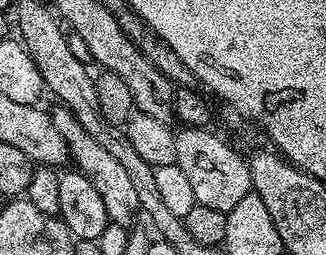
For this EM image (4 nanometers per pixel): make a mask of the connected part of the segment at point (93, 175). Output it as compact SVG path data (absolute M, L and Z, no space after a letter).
M58 105L55 108L50 111L50 120L52 125L56 125L60 137L64 137L66 146L70 149L73 166L81 171L84 177L88 177L88 181L92 181L93 187L96 188L96 193L100 193L104 200L104 209L108 209L110 222L127 229L133 228L134 218L139 217L140 210L136 185L132 185L128 169L124 169L124 165L120 165L120 161L116 161L116 157L112 157L112 153L108 153L108 149L104 149L104 145L100 145L100 141L96 141L96 137L92 137L88 129L84 129L84 125L80 125L80 121L70 112L69 107Z

